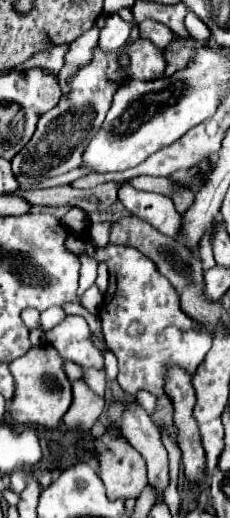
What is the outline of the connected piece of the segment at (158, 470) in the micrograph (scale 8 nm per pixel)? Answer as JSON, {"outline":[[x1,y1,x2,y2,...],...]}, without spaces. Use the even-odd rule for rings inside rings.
{"outline":[[129,406,129,410,125,412,125,418,121,422,121,430,123,430,125,438,143,454,143,458,147,462,147,470,149,470,149,484,153,484,159,490,159,500,161,500,161,492,169,484,169,474,167,474,169,464,167,464,167,450,161,444,161,436,157,432,157,428,153,426,149,414,141,406]]}

